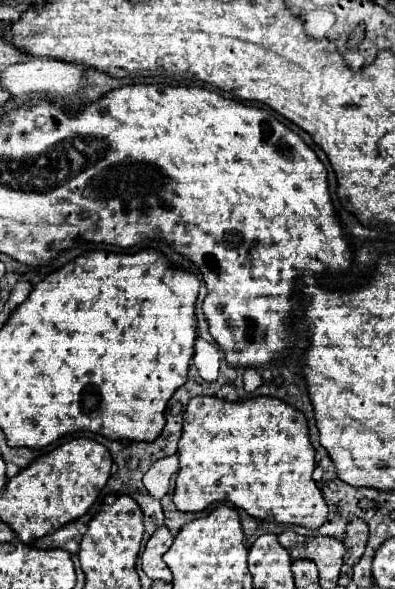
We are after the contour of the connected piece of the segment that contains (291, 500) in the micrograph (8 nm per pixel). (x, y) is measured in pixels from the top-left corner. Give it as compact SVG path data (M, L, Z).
M192 397L184 411L182 437L178 441L180 471L174 487L174 505L178 511L204 511L216 501L230 501L254 519L292 523L306 529L318 529L328 517L328 505L312 473L316 469L316 451L310 443L308 423L302 411L274 397L254 397L248 401L224 401L220 397Z

